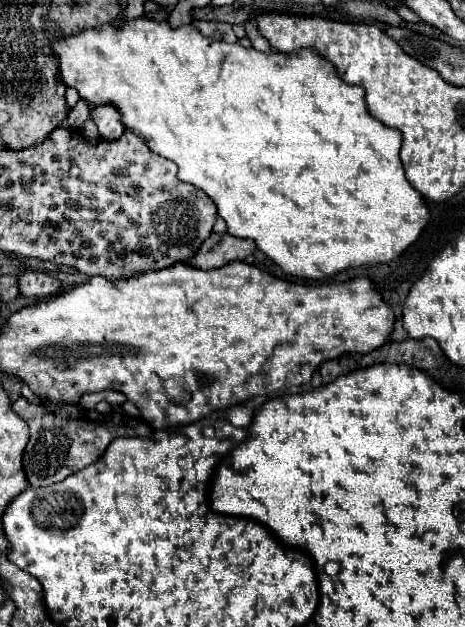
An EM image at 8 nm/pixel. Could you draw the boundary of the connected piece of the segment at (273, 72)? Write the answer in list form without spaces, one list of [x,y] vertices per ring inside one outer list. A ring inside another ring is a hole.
[[[139,17],[135,21],[129,21],[121,29],[115,29],[113,25],[105,25],[103,29],[87,29],[79,33],[79,37],[59,41],[59,45],[55,45],[55,53],[59,53],[59,69],[63,73],[63,81],[67,81],[67,87],[75,87],[79,95],[89,101],[89,105],[115,105],[121,111],[123,125],[127,129],[139,133],[139,137],[147,141],[147,147],[151,151],[177,163],[179,181],[191,183],[213,199],[213,203],[217,205],[217,213],[225,219],[227,231],[231,235],[253,239],[257,249],[261,249],[289,275],[301,279],[329,279],[351,267],[389,263],[397,259],[409,245],[413,245],[431,221],[427,201],[405,177],[405,169],[399,157],[403,143],[401,131],[377,121],[367,111],[363,89],[347,85],[343,79],[339,79],[335,69],[331,69],[331,63],[323,61],[323,57],[309,49],[301,49],[289,55],[277,51],[261,53],[253,47],[241,47],[239,43],[229,45],[221,41],[209,41],[191,25],[173,29],[167,23],[153,23],[145,17]]]

